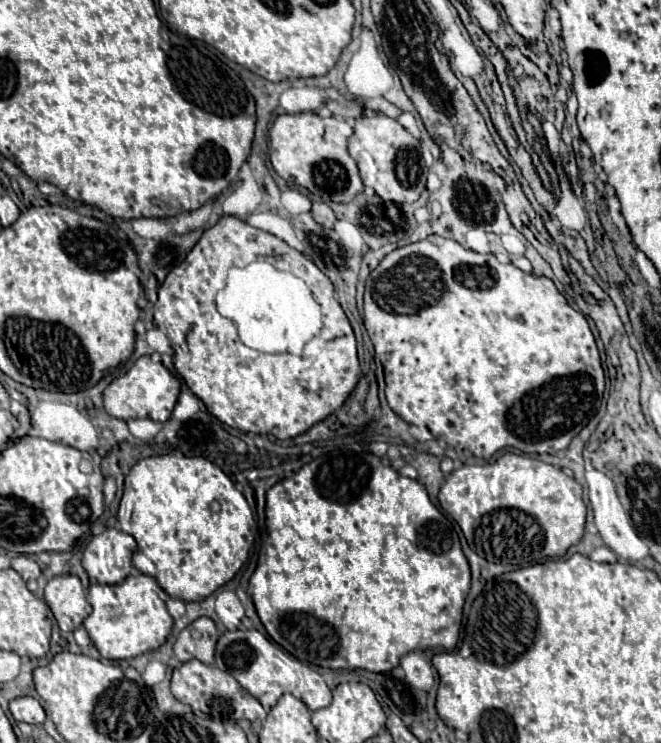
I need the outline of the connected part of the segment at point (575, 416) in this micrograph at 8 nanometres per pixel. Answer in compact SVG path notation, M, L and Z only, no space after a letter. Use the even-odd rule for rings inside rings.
M428 236L416 244L408 244L390 252L378 266L372 270L366 280L366 292L363 298L363 321L368 336L374 345L376 380L385 379L385 396L391 409L408 424L424 426L432 436L446 440L448 446L460 450L470 450L476 458L488 460L500 448L512 446L526 454L556 454L566 450L570 440L588 424L588 420L598 412L604 392L604 370L600 364L600 354L596 340L590 332L586 318L568 306L566 298L556 290L554 282L548 278L538 278L518 270L514 264L498 262L494 254L478 254L462 248L458 242L442 236Z

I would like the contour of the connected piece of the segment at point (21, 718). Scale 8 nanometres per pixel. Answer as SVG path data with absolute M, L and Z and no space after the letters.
M22 696L22 698L14 698L10 702L10 712L14 716L16 722L28 722L28 724L42 724L46 714L44 708L40 706L40 702L32 696Z

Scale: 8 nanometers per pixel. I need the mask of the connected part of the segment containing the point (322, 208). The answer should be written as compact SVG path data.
M316 200L316 202L312 204L312 216L314 216L314 220L316 220L318 224L322 224L322 226L326 226L326 228L332 228L334 222L336 222L336 216L334 216L332 208L330 208L328 204L320 202L320 200Z

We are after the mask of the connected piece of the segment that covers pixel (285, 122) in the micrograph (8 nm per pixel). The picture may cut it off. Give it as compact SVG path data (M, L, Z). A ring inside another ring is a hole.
M314 112L282 114L270 128L270 162L278 176L286 182L306 188L324 202L348 204L364 190L354 158L346 150L346 142L352 136L352 126L340 118L320 118Z

